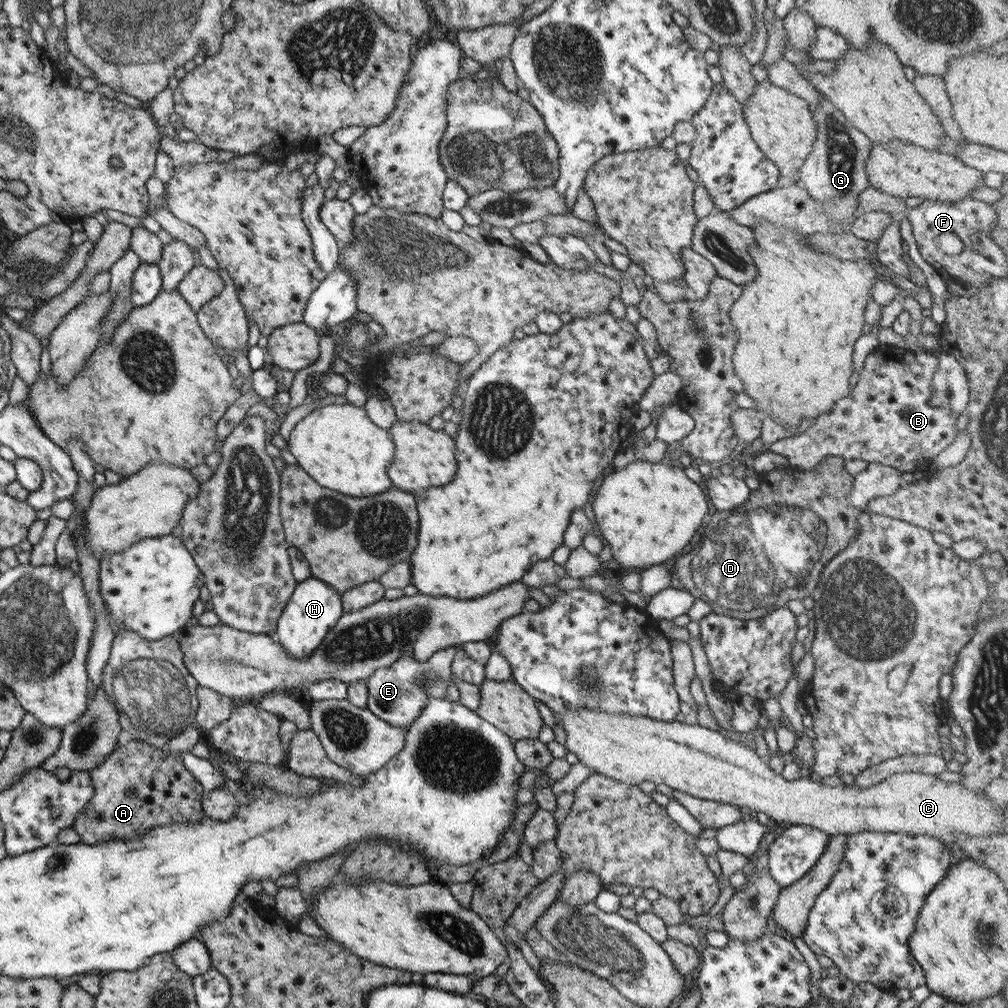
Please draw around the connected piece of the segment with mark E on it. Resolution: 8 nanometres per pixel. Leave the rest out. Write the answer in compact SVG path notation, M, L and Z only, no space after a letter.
M455 646L436 650L426 661L415 660L414 656L403 654L388 667L378 668L364 681L368 692L366 708L375 716L393 725L393 728L405 729L409 726L421 709L428 703L428 698L444 698L448 684L456 684L457 679L450 669Z

